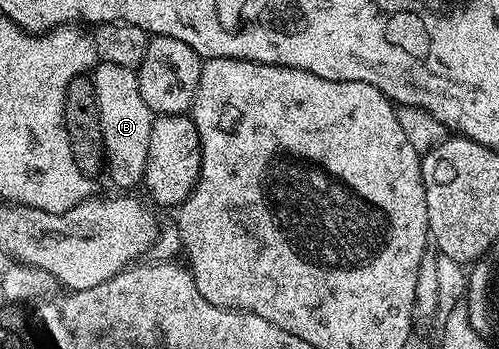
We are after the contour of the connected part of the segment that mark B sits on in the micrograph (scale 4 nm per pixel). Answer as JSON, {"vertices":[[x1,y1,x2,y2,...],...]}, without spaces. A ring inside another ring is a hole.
{"vertices":[[98,60,91,70,95,99,99,107,101,138,105,144,107,177,118,185,118,190,133,191,145,179,147,151,151,143,151,131,155,120,154,113,143,103,139,92,139,79,136,69,119,67,118,64]]}

